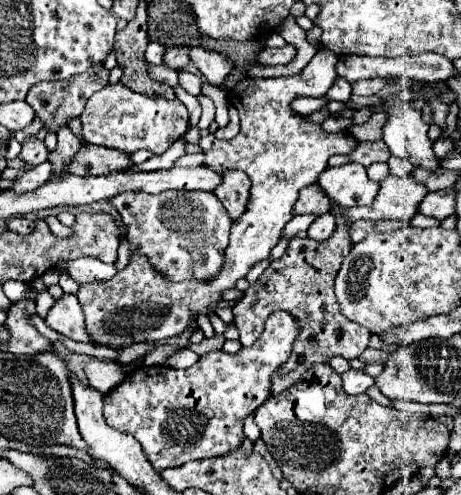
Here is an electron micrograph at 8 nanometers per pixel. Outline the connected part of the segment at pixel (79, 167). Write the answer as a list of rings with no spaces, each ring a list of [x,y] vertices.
[[[83,143],[81,149],[77,151],[77,157],[69,161],[69,173],[75,175],[107,175],[127,167],[131,167],[127,153],[95,147],[89,143]]]

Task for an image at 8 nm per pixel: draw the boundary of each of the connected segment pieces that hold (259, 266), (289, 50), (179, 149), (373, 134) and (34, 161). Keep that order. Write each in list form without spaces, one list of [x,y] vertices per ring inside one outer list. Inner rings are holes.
[[[267,258],[263,261],[260,261],[259,263],[256,263],[250,269],[249,273],[247,274],[247,277],[245,277],[249,284],[255,283],[255,281],[257,281],[261,273],[263,273],[263,271],[270,265],[271,262],[271,259]]]
[[[285,45],[281,49],[263,49],[257,59],[263,63],[263,65],[287,65],[295,59],[297,55],[297,49],[293,45]]]
[[[183,137],[179,141],[173,143],[173,147],[165,153],[165,155],[153,155],[151,159],[147,159],[145,163],[137,165],[137,169],[129,169],[129,171],[155,171],[155,169],[171,169],[175,165],[175,161],[185,153],[185,141]]]
[[[383,112],[373,113],[367,123],[363,125],[353,125],[351,133],[357,137],[357,141],[380,141],[382,140],[382,128],[386,121]]]
[[[29,135],[25,141],[23,141],[23,149],[21,149],[21,159],[25,163],[31,163],[31,165],[39,165],[45,161],[45,157],[49,155],[49,149],[45,145],[43,139],[39,139],[37,135]]]

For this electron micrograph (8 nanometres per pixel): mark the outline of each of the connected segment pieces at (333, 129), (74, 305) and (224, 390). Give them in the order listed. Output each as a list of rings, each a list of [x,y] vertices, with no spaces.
[[[327,117],[327,121],[321,125],[327,133],[339,133],[343,129],[351,127],[351,119],[341,119],[341,117]]]
[[[63,293],[63,297],[55,299],[55,305],[47,313],[47,325],[57,333],[63,333],[75,341],[89,341],[83,323],[83,311],[75,295]]]
[[[277,311],[267,317],[261,337],[235,355],[205,353],[189,369],[139,367],[105,395],[105,421],[133,435],[159,473],[187,461],[225,455],[243,443],[241,421],[271,397],[271,375],[291,357],[297,331],[301,331],[299,321],[291,313]]]

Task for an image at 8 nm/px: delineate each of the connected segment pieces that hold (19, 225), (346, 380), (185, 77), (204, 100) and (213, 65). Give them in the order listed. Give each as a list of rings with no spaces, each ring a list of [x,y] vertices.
[[[13,217],[7,221],[7,231],[15,231],[15,233],[29,233],[31,231],[31,219],[25,217]]]
[[[349,369],[347,373],[341,375],[343,377],[343,389],[349,395],[359,395],[365,393],[369,387],[375,385],[375,377],[367,375],[363,369]]]
[[[179,71],[179,85],[189,93],[189,95],[199,95],[201,93],[201,81],[197,75],[187,73],[187,71]]]
[[[201,95],[201,97],[197,97],[197,99],[199,99],[201,107],[203,107],[203,115],[201,115],[201,119],[199,119],[199,129],[209,129],[209,125],[211,125],[213,119],[215,119],[215,105],[213,105],[213,101],[211,101],[209,97],[205,97],[205,95]]]
[[[193,47],[189,55],[191,55],[191,61],[199,67],[199,71],[213,85],[223,85],[235,69],[235,63],[227,55],[221,55],[217,51],[207,51],[207,49],[201,49],[201,47]]]

